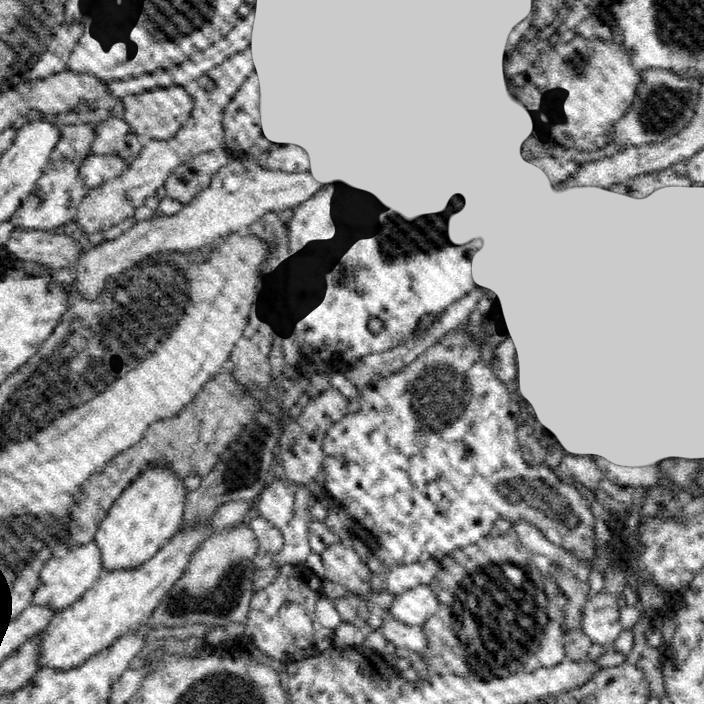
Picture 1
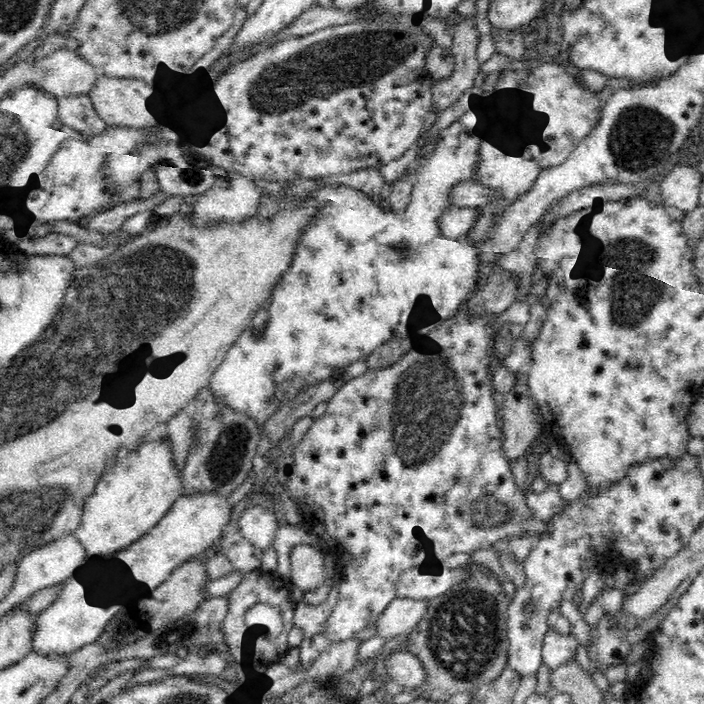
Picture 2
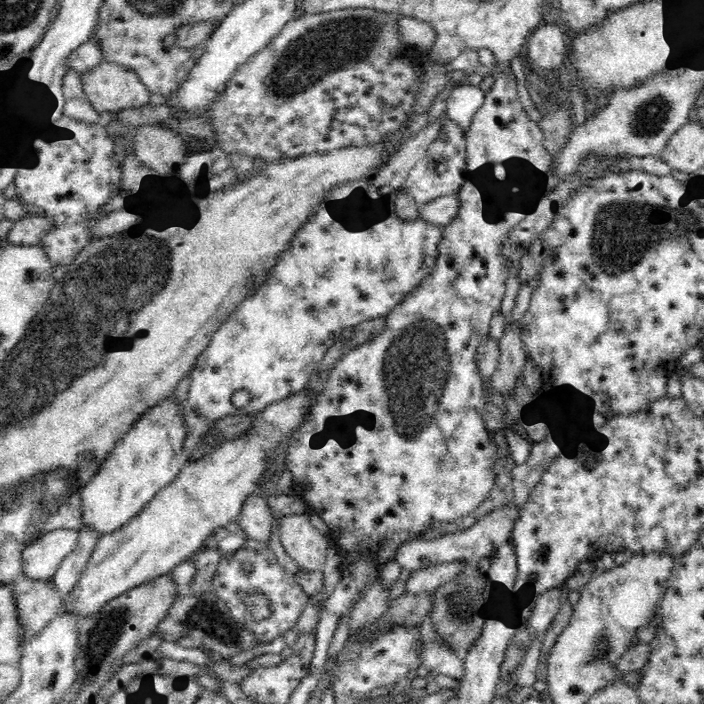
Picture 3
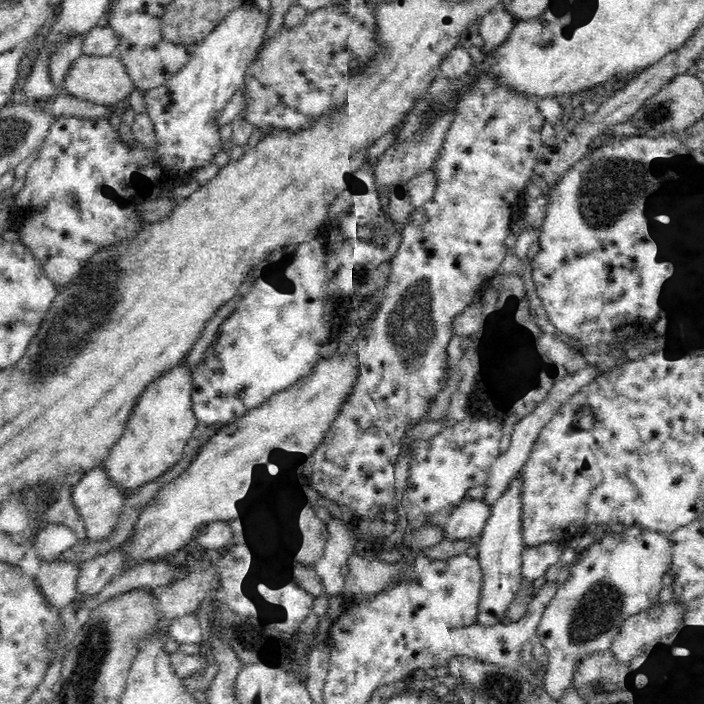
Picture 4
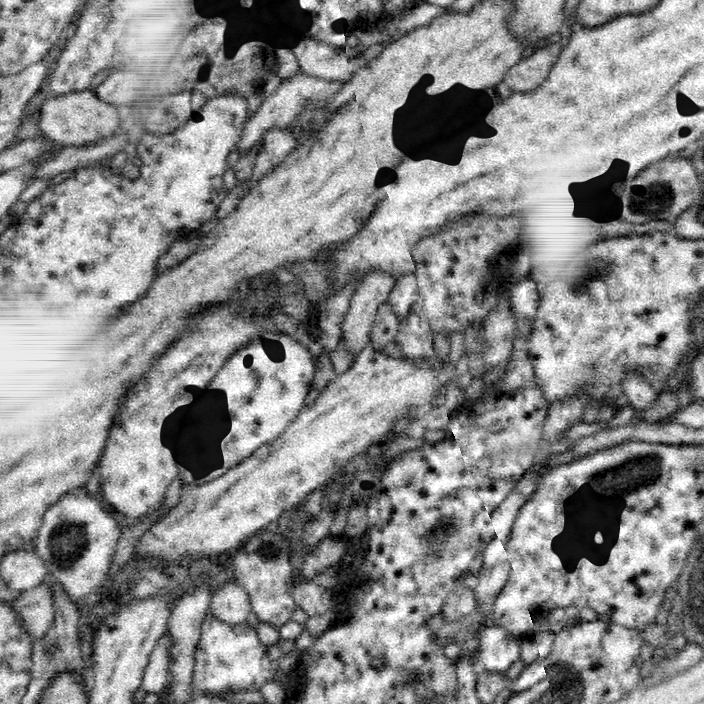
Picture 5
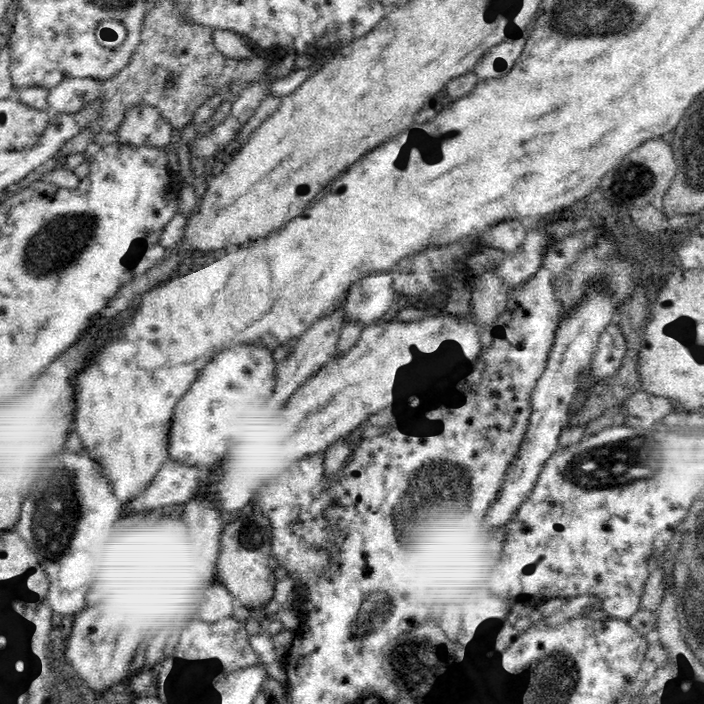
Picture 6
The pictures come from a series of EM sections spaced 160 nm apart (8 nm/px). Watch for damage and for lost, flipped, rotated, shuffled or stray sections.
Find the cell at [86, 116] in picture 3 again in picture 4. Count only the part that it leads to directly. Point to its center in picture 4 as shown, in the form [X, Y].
[69, 50]

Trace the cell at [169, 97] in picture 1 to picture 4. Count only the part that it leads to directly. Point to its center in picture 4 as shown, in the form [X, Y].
[102, 81]

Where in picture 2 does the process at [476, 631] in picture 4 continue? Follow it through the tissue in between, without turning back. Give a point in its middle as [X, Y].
[408, 671]

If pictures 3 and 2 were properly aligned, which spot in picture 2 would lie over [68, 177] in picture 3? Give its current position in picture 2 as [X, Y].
[84, 186]

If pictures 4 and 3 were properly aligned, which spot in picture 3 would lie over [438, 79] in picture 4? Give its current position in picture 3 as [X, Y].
[441, 116]

